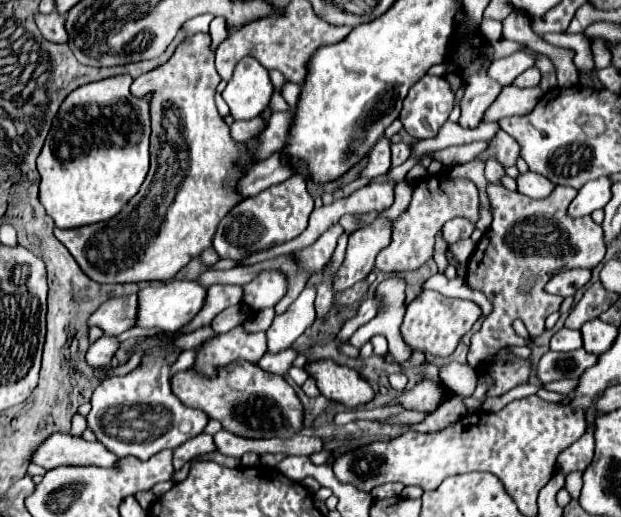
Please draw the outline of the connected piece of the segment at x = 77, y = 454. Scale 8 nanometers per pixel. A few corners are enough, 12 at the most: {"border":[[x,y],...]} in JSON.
{"border":[[51,433],[31,455],[57,465],[113,467],[117,457],[99,441]]}

